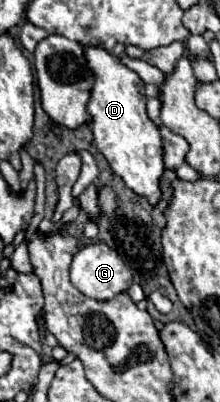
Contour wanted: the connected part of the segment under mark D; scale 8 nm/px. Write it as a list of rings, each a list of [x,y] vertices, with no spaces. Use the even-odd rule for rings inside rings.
[[[87,47],[87,63],[95,75],[95,87],[87,105],[87,111],[93,117],[91,129],[95,143],[109,161],[111,169],[125,181],[125,185],[139,197],[145,197],[149,205],[157,205],[163,197],[163,135],[159,125],[147,115],[145,83],[135,71],[121,65],[119,59],[105,49]]]

